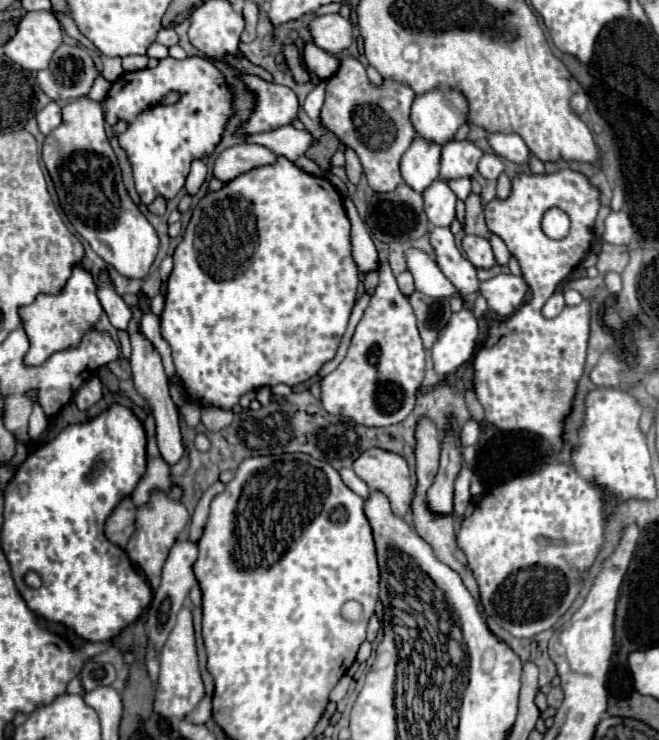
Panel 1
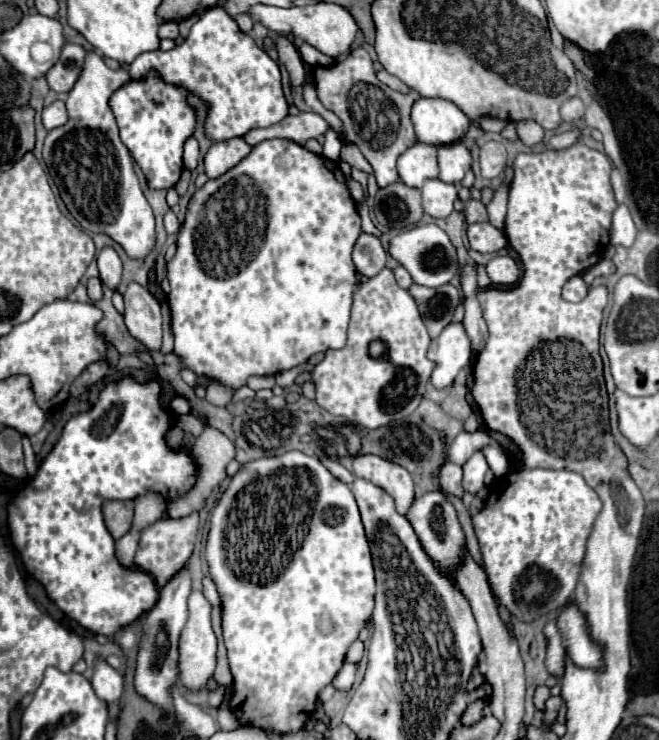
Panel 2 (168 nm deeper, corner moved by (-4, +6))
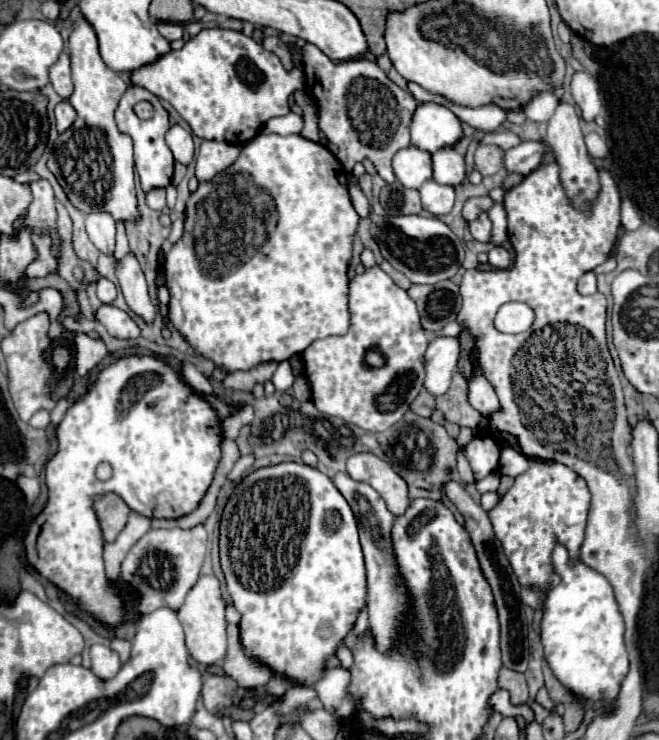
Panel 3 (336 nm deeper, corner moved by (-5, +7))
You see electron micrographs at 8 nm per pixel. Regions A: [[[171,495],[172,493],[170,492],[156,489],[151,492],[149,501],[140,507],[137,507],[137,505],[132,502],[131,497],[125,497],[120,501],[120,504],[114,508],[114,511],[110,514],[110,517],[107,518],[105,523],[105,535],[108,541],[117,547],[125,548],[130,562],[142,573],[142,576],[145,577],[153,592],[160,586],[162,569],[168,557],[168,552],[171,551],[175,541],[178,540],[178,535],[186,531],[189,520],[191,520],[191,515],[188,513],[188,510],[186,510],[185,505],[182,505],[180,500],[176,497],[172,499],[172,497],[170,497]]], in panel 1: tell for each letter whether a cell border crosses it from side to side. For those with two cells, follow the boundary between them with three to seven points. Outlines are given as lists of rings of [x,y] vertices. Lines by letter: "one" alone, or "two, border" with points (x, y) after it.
A: two, border (137, 507), (134, 529), (125, 547)

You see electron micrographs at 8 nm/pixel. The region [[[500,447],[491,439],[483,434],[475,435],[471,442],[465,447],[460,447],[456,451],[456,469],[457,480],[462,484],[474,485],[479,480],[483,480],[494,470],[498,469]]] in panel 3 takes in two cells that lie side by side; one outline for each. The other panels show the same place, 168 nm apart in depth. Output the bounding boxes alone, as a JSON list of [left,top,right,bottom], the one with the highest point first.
[[464,433,500,482],[455,447,476,485]]

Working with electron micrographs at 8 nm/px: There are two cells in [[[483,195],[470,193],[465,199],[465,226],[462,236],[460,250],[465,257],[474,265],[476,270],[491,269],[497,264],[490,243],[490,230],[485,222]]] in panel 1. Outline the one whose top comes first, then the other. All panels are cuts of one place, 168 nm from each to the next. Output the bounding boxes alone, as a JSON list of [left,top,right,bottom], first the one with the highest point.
[[463,193,491,240],[460,234,497,270]]

